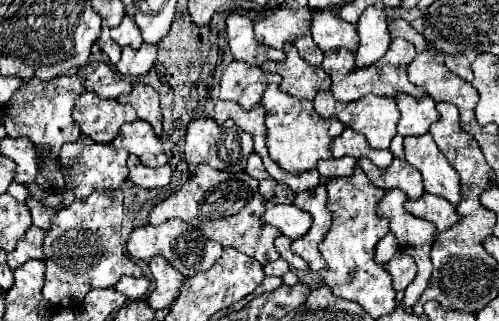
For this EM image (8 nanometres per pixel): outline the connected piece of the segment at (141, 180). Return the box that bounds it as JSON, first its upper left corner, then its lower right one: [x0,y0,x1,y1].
[128,155,172,189]

